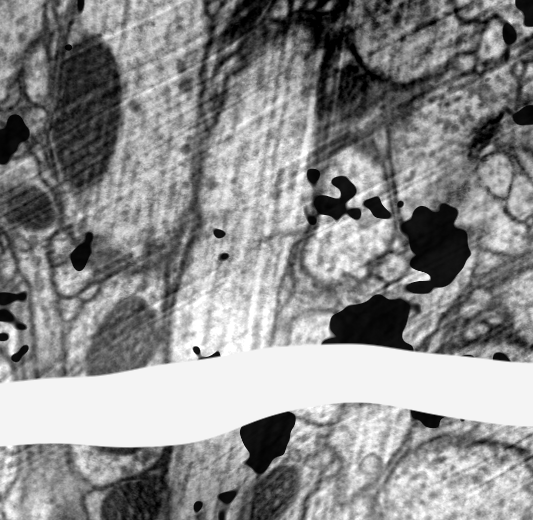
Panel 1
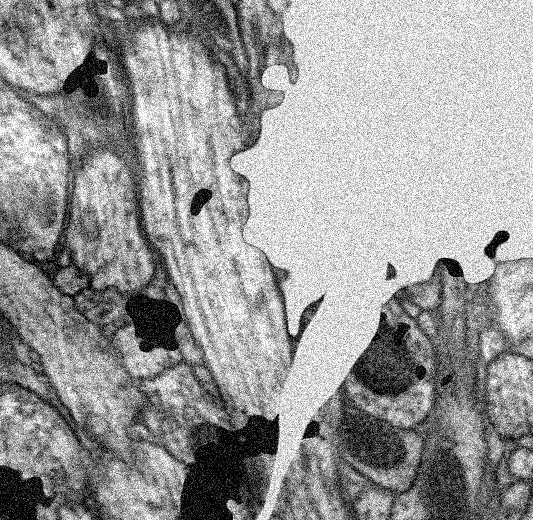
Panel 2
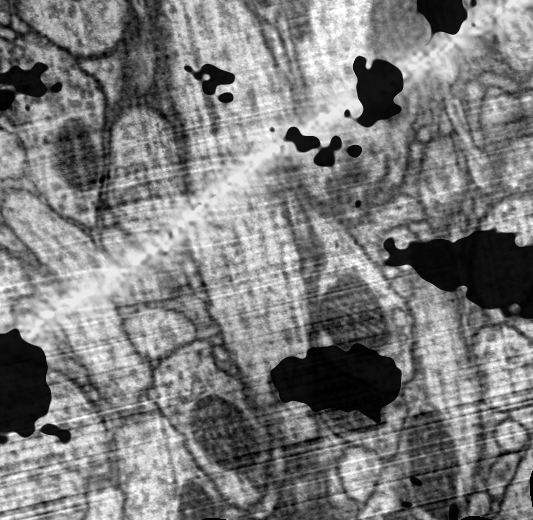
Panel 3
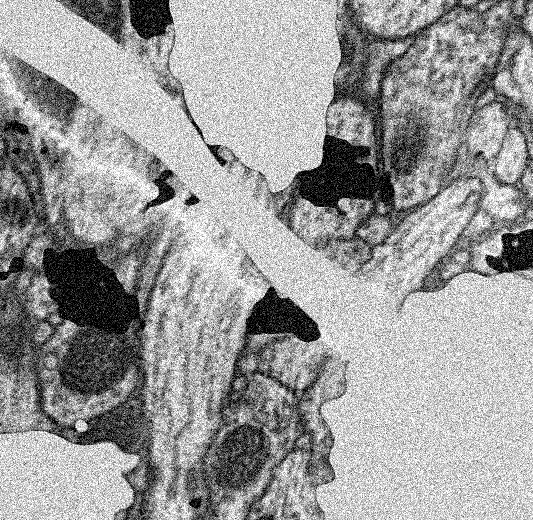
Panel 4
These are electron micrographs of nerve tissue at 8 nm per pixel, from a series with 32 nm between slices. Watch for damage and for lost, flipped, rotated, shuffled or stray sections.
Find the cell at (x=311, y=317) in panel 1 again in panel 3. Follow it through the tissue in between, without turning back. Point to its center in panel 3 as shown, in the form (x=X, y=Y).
(x=155, y=333)

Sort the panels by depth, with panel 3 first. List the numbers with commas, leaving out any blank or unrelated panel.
3, 4, 2, 1

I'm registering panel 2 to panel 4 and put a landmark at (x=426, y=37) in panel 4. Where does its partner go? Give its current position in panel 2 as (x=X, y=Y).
(x=21, y=99)

